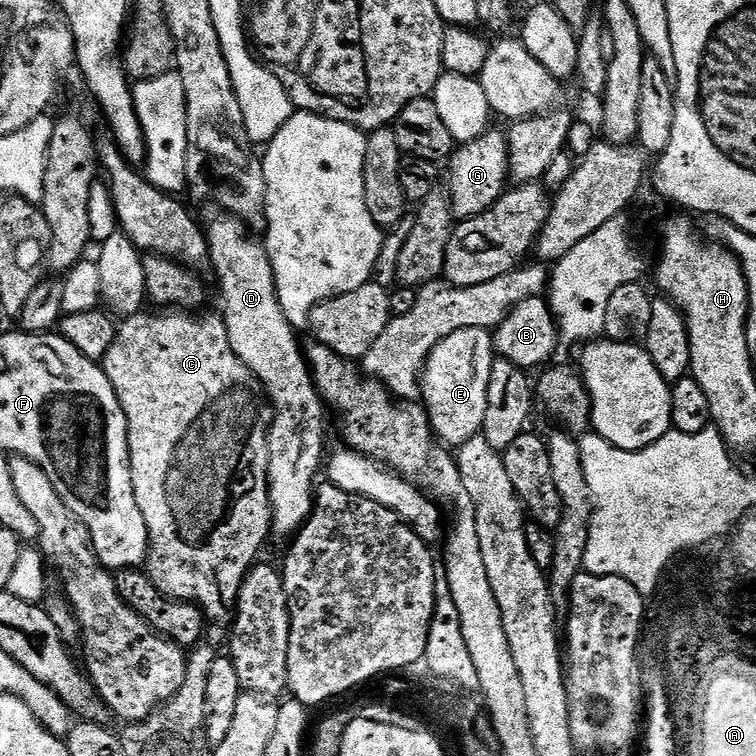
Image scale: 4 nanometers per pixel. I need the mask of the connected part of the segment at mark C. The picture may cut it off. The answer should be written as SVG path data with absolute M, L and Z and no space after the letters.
M141 310L136 315L121 319L116 328L116 337L112 339L102 367L108 380L114 386L118 402L124 411L128 427L128 469L132 471L132 497L136 499L136 508L141 512L148 532L148 555L146 574L152 585L163 596L184 603L193 603L201 609L209 620L227 621L230 616L223 603L226 596L235 597L236 589L245 573L252 567L267 534L270 534L272 512L268 498L267 485L264 483L267 473L266 449L267 433L265 425L260 422L260 392L254 387L252 371L238 359L228 346L228 335L221 317L191 316L188 310Z

